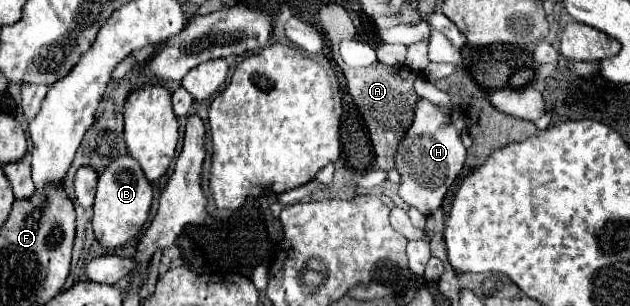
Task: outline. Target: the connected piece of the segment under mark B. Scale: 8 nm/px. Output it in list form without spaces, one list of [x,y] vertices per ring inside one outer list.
[[[130,155],[118,157],[108,165],[108,169],[98,179],[94,215],[92,215],[92,229],[96,241],[104,249],[118,249],[130,239],[134,239],[148,221],[150,205],[152,205],[152,185],[146,181],[140,165]]]

